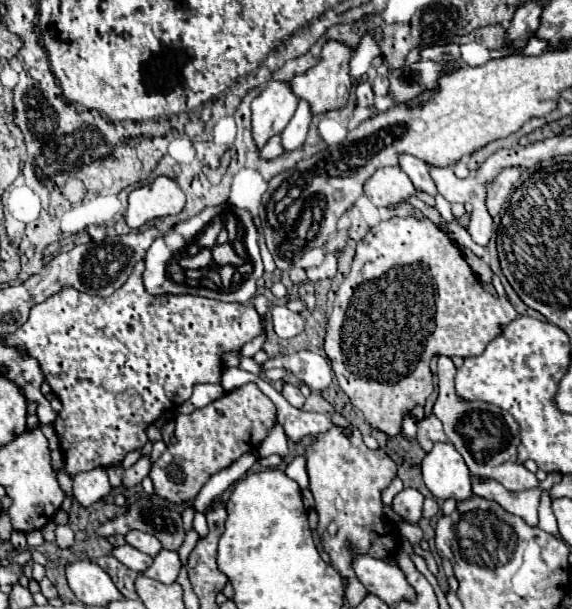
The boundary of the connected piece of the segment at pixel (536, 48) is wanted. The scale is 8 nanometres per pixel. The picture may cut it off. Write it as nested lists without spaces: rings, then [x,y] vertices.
[[[533,35],[528,40],[527,46],[525,46],[523,52],[520,52],[520,54],[524,54],[527,56],[538,56],[545,51],[546,47],[546,42],[543,42],[543,40],[539,40],[536,35]]]

